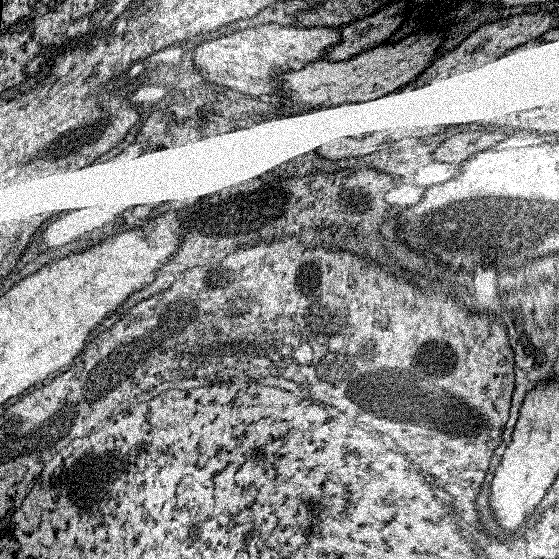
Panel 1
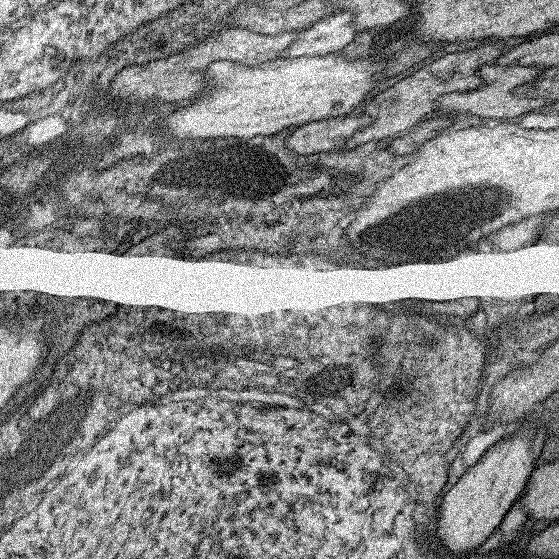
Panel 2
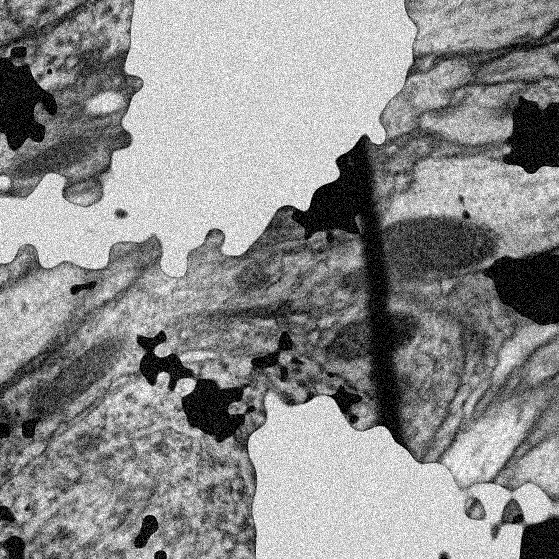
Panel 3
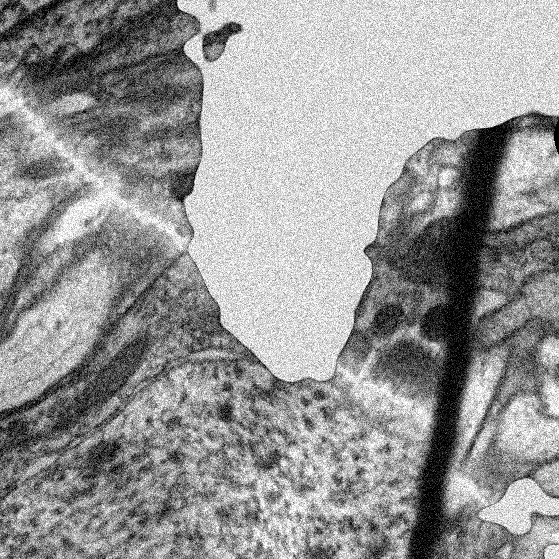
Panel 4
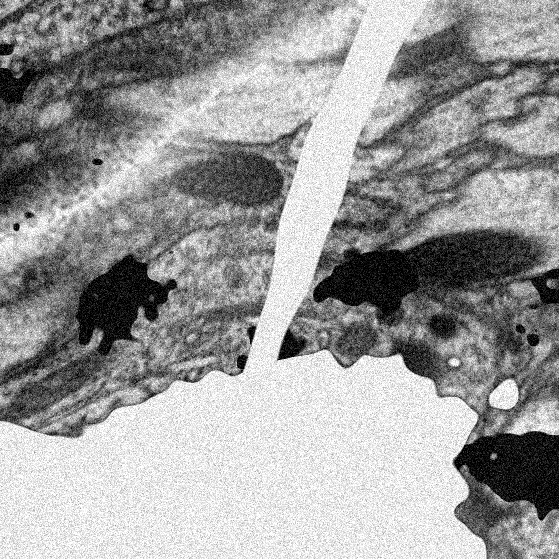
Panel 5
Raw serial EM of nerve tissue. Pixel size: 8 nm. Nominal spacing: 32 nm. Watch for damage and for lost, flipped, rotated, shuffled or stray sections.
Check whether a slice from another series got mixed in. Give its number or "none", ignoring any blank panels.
none

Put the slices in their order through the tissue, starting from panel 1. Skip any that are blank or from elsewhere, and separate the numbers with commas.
1, 4, 3, 5, 2

